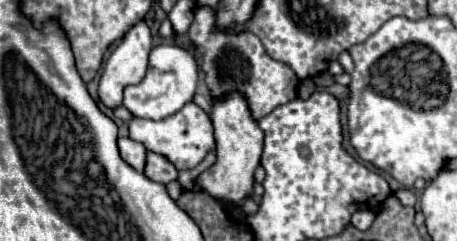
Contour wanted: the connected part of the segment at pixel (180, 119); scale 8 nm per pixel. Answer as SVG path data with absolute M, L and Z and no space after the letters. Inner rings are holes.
M189 102L185 104L177 114L165 118L165 120L145 120L145 118L131 118L129 122L129 136L137 142L141 142L149 152L165 154L177 170L189 170L195 168L209 152L215 150L215 136L213 136L213 124L209 114L199 108L197 104Z

